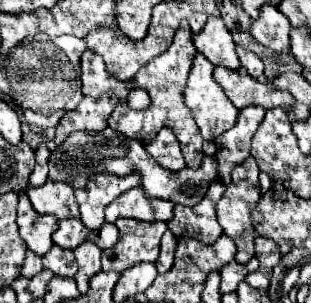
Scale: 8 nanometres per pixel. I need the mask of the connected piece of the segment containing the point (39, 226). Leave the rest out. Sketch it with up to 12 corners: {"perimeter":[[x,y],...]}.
{"perimeter":[[19,194],[17,224],[37,256],[53,246],[57,218],[37,214]]}

